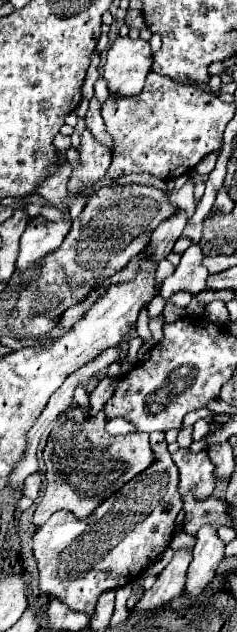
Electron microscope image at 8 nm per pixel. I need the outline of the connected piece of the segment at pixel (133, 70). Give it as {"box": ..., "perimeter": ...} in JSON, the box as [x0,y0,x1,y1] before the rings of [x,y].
{"box":[103,37,153,97],"perimeter":[[[117,37],[115,43],[111,45],[111,49],[107,51],[107,61],[105,61],[105,67],[103,67],[103,79],[107,81],[109,95],[113,95],[113,97],[133,97],[133,95],[141,93],[145,77],[151,71],[151,63],[153,63],[153,55],[151,55],[149,43],[145,43],[143,39],[133,41],[129,37]]]}

